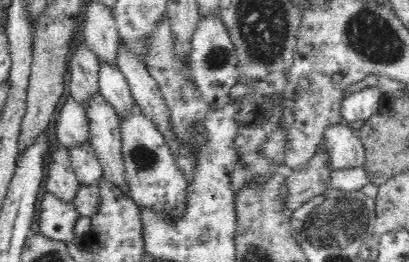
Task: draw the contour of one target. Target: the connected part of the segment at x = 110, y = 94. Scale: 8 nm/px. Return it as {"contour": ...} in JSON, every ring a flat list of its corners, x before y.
{"contour":[[100,62,98,85,99,93,108,100,110,105,114,106,114,110,120,119,129,114,129,109,133,106,135,99,127,79,116,64]]}

